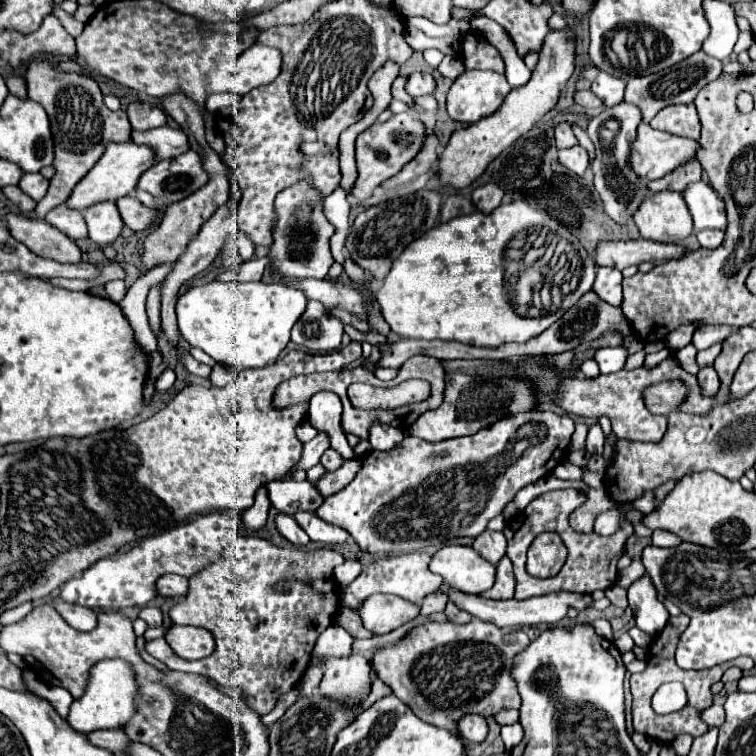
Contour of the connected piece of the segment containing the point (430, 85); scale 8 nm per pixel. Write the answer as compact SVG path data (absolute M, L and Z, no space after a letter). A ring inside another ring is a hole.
M412 72L406 82L406 90L410 96L422 96L434 92L434 76L428 72Z

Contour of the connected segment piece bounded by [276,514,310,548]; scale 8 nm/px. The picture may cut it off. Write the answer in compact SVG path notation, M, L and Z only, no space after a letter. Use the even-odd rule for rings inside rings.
M278 514L278 516L276 516L276 524L278 524L280 534L282 534L284 538L288 538L294 546L300 548L300 546L310 544L308 534L304 534L304 530L296 524L296 520L294 520L292 516L288 516L288 514Z

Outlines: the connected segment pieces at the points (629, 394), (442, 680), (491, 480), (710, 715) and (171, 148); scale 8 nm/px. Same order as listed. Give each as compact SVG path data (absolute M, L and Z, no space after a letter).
M666 358L664 362L660 362L656 368L652 370L644 370L644 368L636 368L636 370L620 370L616 374L608 374L608 376L596 376L596 378L564 378L562 384L556 390L556 398L554 404L558 408L562 408L568 414L574 416L582 416L582 418L600 418L600 416L608 416L612 420L612 430L618 438L628 438L628 440L644 440L644 442L658 442L662 440L664 432L666 432L666 416L660 414L652 414L646 404L644 404L644 392L646 388L658 384L658 382L666 382L666 380L682 380L688 388L686 398L680 402L680 412L688 412L688 414L706 414L710 410L710 406L714 404L714 398L704 398L700 394L700 386L696 382L696 376L684 372L674 358Z
M472 618L472 622L464 626L450 622L424 622L420 626L414 626L396 644L374 650L370 656L370 664L374 674L382 682L386 682L392 692L414 710L416 716L434 726L458 732L456 722L462 714L474 712L480 716L492 716L500 708L520 708L520 694L516 692L516 684L512 682L508 670L512 658L528 644L530 638L520 628L496 628L478 618Z
M530 410L524 414L510 414L472 436L442 442L426 442L408 436L396 450L372 450L364 458L364 466L352 484L328 496L316 510L316 516L346 528L358 546L370 554L406 554L460 536L476 538L486 530L488 520L498 516L522 486L550 474L552 468L568 456L566 450L569 450L574 430L575 423L568 415Z
M710 706L708 710L702 712L702 720L708 724L708 726L720 726L724 722L726 714L724 714L724 708L722 706Z
M160 126L148 132L132 132L132 142L148 146L154 152L156 160L176 158L190 148L186 134L182 130L172 130L168 126Z

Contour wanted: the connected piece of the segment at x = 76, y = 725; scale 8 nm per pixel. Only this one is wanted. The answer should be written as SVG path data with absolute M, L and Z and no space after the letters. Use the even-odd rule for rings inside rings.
M100 660L88 672L88 684L84 696L72 702L68 724L82 734L90 734L94 730L114 730L124 728L128 720L136 714L136 698L138 698L138 682L132 666L124 660Z

